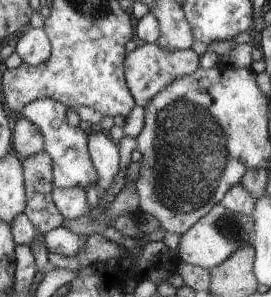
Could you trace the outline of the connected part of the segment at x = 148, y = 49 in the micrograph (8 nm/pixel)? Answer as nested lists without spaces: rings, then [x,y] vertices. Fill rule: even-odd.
[[[155,42],[141,44],[126,53],[124,71],[127,88],[131,91],[137,106],[145,107],[154,97],[173,84],[177,79],[195,72],[200,66],[200,58],[193,49],[167,50]]]

